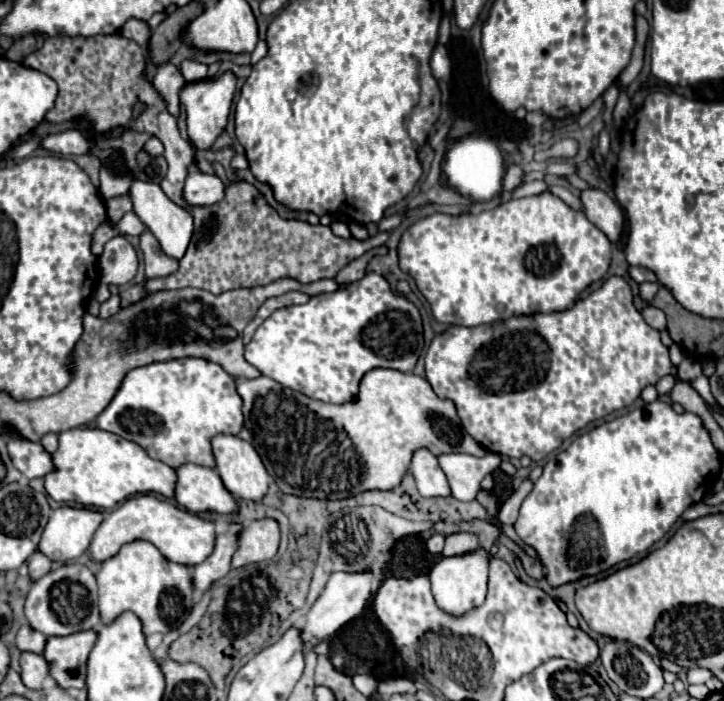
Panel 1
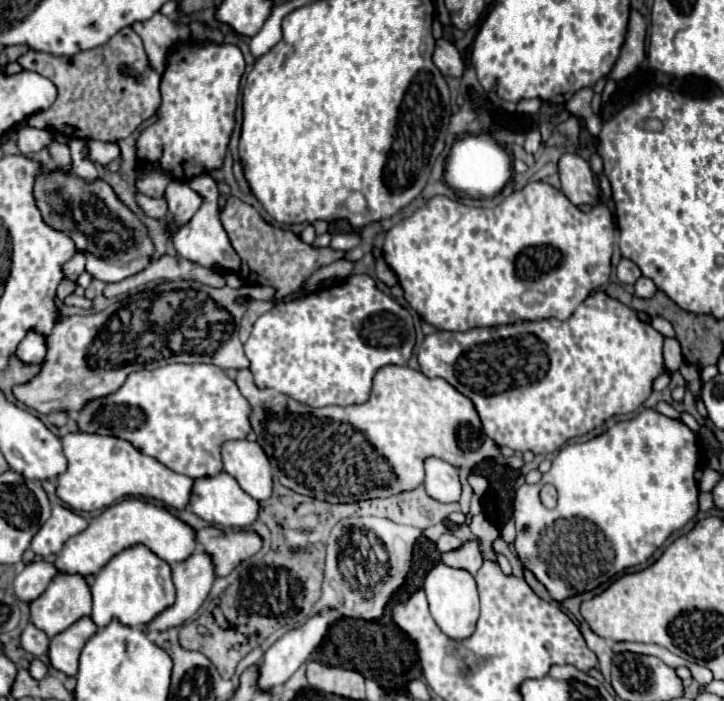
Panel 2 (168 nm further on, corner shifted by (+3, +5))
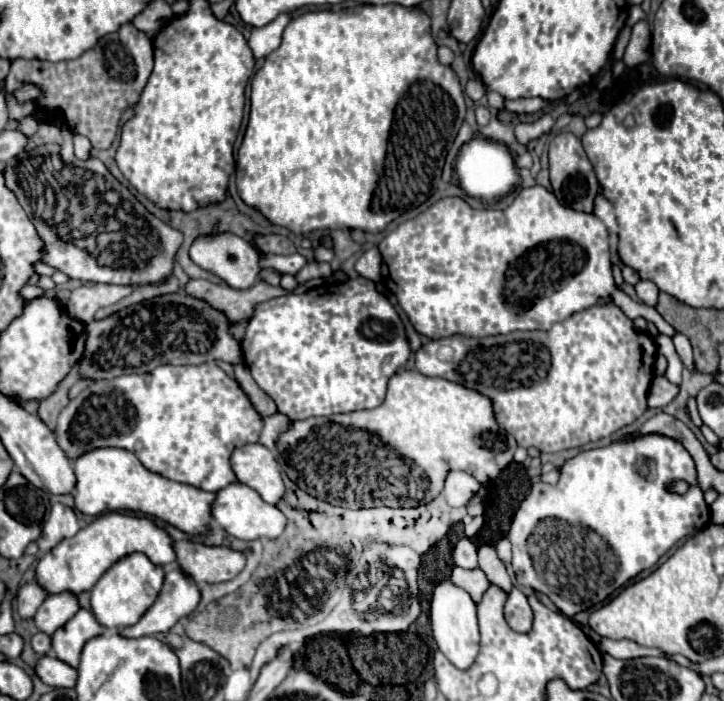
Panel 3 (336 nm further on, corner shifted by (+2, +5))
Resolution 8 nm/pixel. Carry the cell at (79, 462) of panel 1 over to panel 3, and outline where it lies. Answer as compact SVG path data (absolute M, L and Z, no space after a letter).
M121 448L89 450L89 452L81 454L81 458L75 458L75 476L77 476L77 486L73 492L75 508L83 514L99 516L107 510L137 510L137 512L143 512L149 516L157 516L157 518L181 528L187 534L203 534L209 528L209 520L211 520L209 508L211 508L211 502L215 500L213 492L205 492L195 486L175 482L175 480L169 480L161 474L145 470L145 466L141 466L137 456L129 450L121 450Z

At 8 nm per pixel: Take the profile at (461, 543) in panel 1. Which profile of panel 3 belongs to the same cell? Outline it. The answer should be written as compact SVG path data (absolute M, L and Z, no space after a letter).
M453 566L451 582L461 586L463 590L467 590L475 602L481 600L483 592L489 586L489 580L487 580L487 576L485 576L485 572L481 568L477 568L477 570L461 570L459 566Z

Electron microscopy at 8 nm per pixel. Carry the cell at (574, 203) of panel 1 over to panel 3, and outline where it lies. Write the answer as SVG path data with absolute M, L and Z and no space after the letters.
M599 188L597 192L597 198L595 198L595 208L593 208L593 214L605 222L605 226L609 228L609 234L611 234L611 250L613 250L613 262L617 264L619 258L617 258L617 220L615 220L615 214L613 214L613 204L603 196L603 190Z

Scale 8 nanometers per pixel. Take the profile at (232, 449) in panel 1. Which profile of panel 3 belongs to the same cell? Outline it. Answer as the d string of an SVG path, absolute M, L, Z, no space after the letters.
M245 444L231 454L231 468L239 482L259 492L267 504L277 504L285 492L273 452L261 444Z

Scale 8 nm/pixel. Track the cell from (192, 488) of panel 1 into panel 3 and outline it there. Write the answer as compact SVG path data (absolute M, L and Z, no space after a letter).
M233 482L233 484L215 492L215 500L213 500L213 506L211 506L211 518L227 534L231 534L235 538L241 538L241 540L257 540L261 536L277 538L287 524L287 518L283 516L281 510L263 502L261 496L253 488L249 488L241 482Z

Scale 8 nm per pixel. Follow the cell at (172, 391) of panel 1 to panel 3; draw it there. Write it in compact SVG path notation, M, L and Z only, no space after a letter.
M165 364L165 366L157 366L153 372L147 372L147 374L129 374L129 376L119 376L119 378L113 378L113 380L97 380L93 382L91 386L83 388L79 392L77 398L73 398L67 408L59 414L59 420L57 420L57 430L55 430L55 436L57 436L57 442L59 446L65 450L65 454L69 458L77 458L81 456L83 452L89 452L93 448L101 448L101 446L117 446L117 448L125 448L125 450L131 450L145 468L149 468L151 472L157 472L165 478L171 478L171 480L177 480L177 482L185 482L185 484L191 484L191 486L197 486L201 490L207 490L207 492L217 492L221 488L225 488L227 484L235 482L235 474L229 466L229 456L231 452L237 448L237 446L245 446L249 442L257 442L259 438L259 432L263 428L263 418L257 414L257 410L253 408L253 404L249 402L249 398L245 396L245 392L241 390L241 386L237 384L237 380L229 378L217 364L201 364L201 366L171 366L171 364Z

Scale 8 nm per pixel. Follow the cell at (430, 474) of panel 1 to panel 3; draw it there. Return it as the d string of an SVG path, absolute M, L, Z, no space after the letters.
M451 470L445 478L445 486L443 486L441 494L443 494L443 498L447 500L449 506L459 508L459 506L467 504L467 500L479 490L479 486L481 484L471 474Z

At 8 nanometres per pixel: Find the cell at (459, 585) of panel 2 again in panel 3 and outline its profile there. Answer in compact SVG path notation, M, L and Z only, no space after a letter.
M443 580L435 586L431 598L431 628L437 648L461 670L469 668L479 652L479 624L477 624L477 608L473 598L465 594L459 586L453 586L451 580Z

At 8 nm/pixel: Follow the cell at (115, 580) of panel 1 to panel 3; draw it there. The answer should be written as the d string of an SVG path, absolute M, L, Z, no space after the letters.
M141 552L129 554L119 562L115 562L93 586L91 612L95 614L97 622L105 628L121 630L121 628L133 626L137 624L137 618L141 618L141 614L145 614L145 610L149 610L149 606L153 606L153 602L157 600L157 594L163 586L163 578L165 578L163 568L149 562L145 554Z

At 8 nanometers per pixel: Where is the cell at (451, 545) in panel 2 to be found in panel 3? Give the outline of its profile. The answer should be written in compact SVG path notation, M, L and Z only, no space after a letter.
M467 536L461 538L455 544L451 556L453 556L453 564L455 566L461 566L461 568L477 568L477 546Z

